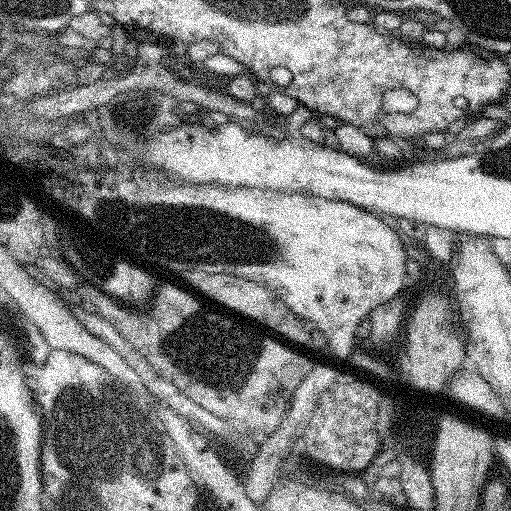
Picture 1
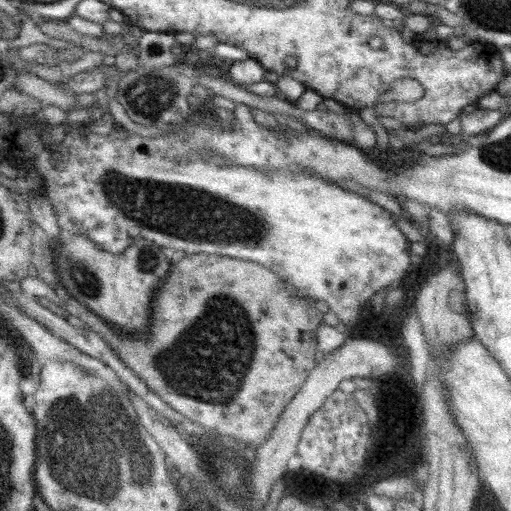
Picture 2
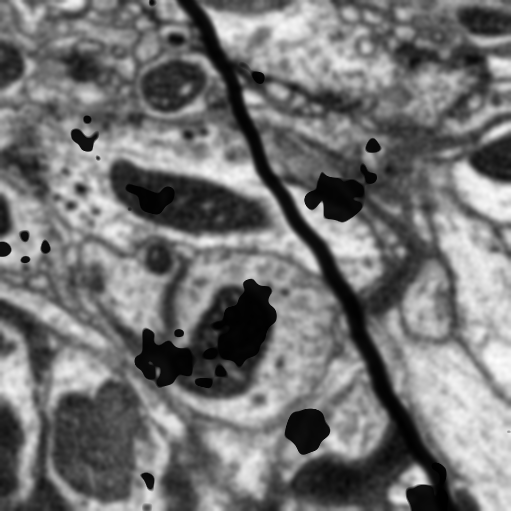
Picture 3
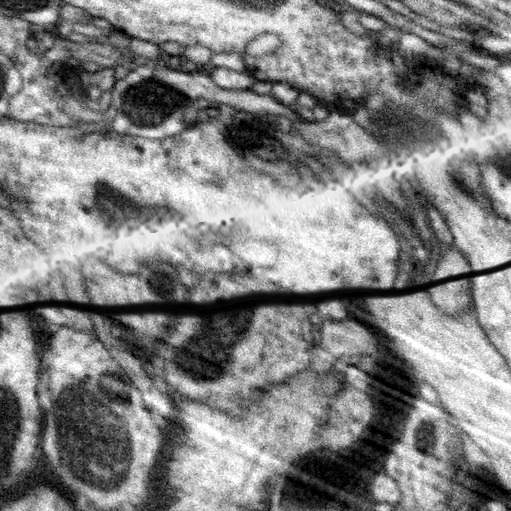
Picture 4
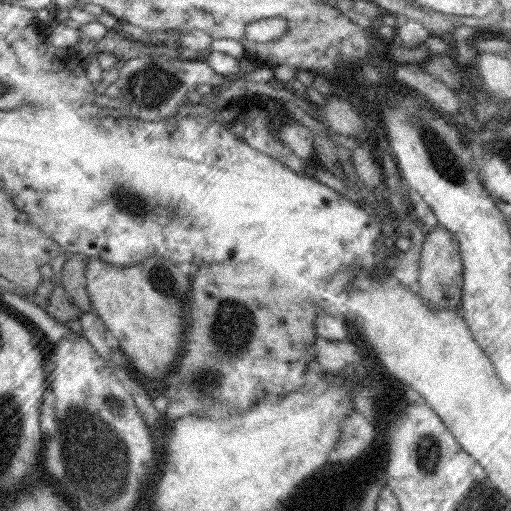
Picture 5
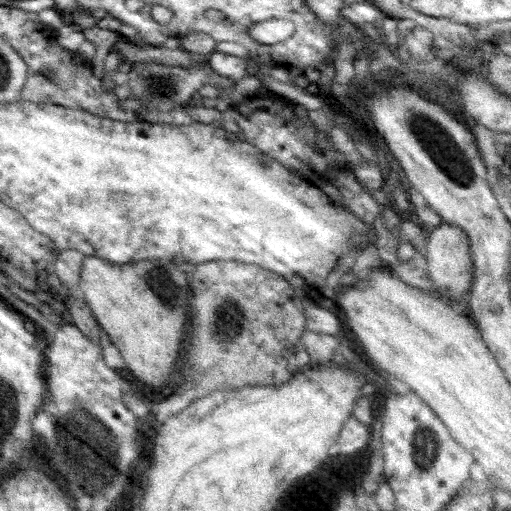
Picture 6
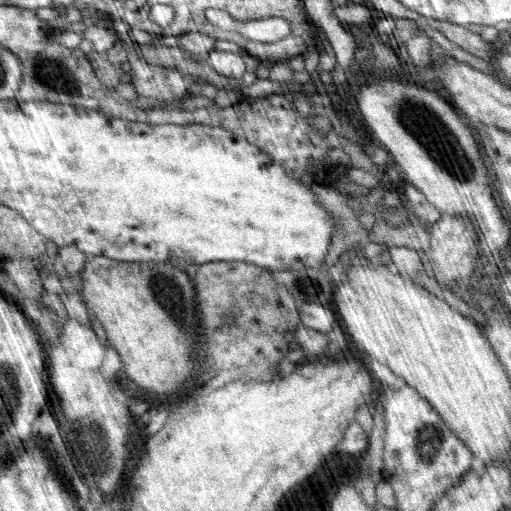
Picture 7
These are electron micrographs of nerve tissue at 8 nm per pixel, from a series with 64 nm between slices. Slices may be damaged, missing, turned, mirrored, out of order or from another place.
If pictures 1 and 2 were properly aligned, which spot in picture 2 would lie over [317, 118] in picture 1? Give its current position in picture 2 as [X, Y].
[324, 105]

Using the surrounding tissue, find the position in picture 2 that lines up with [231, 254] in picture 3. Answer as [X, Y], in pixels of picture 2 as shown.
[218, 260]

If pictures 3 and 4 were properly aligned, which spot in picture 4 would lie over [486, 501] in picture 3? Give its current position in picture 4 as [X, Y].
[510, 478]

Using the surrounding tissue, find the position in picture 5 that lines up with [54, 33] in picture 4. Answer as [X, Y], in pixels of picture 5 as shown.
[54, 20]

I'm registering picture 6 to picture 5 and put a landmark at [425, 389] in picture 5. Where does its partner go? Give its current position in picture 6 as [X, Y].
[419, 386]

